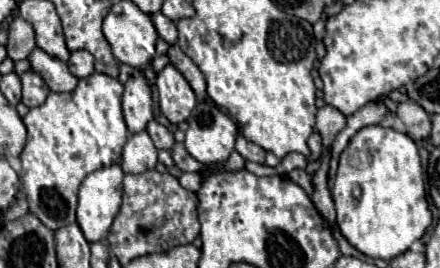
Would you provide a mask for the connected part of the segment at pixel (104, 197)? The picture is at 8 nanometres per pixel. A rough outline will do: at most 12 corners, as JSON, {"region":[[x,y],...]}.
{"region":[[120,166],[88,174],[78,224],[88,242],[108,238],[120,210]]}

